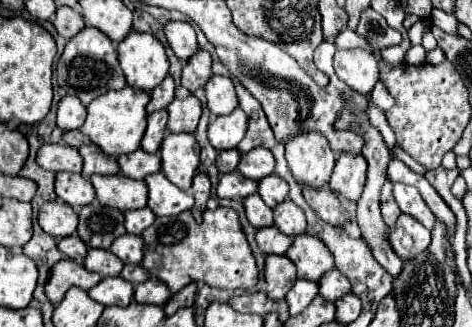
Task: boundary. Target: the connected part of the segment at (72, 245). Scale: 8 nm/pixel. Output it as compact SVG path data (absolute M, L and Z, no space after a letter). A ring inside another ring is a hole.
M70 235L70 237L64 237L64 239L58 241L58 249L60 249L64 255L68 255L70 259L82 263L84 257L86 257L88 245L86 245L78 235Z

